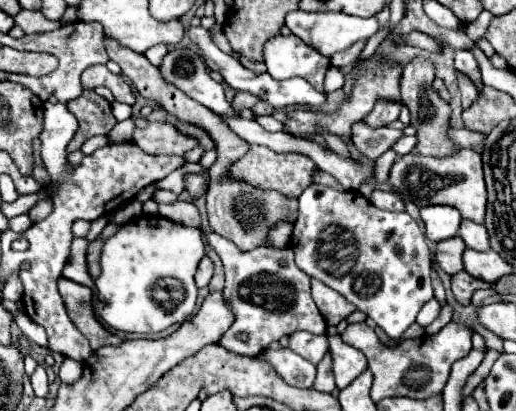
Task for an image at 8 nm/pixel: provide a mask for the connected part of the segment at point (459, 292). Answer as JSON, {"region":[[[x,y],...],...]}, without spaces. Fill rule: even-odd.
{"region":[[[459,271],[457,275],[451,277],[451,287],[453,287],[453,295],[461,305],[469,305],[473,291],[477,289],[490,289],[492,283],[485,281],[477,281],[475,277],[471,277],[467,271]]]}

